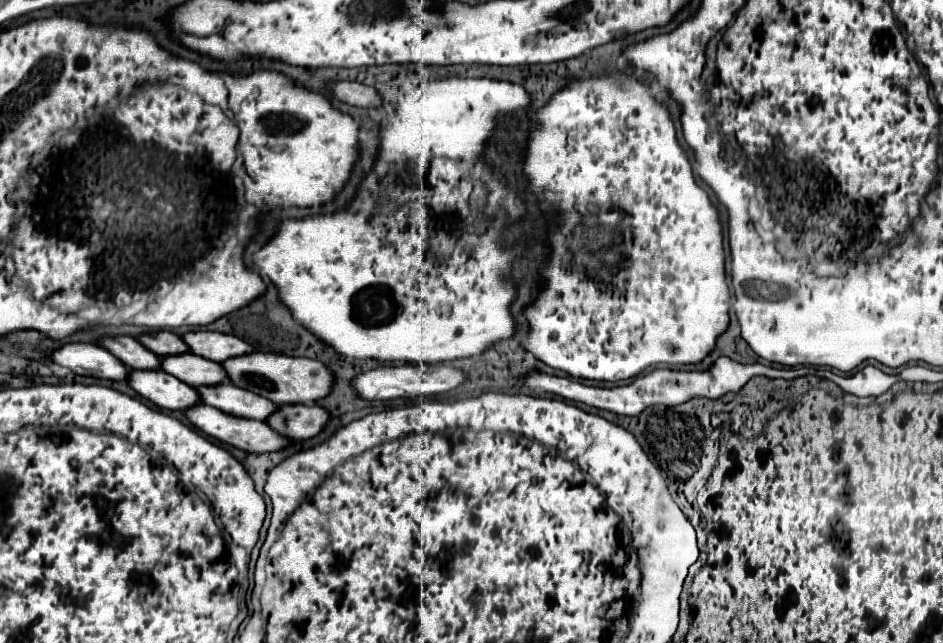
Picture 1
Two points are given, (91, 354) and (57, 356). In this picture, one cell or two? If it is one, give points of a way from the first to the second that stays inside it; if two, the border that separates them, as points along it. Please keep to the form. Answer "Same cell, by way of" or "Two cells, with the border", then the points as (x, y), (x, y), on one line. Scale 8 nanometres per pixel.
Same cell, by way of (74, 355)

